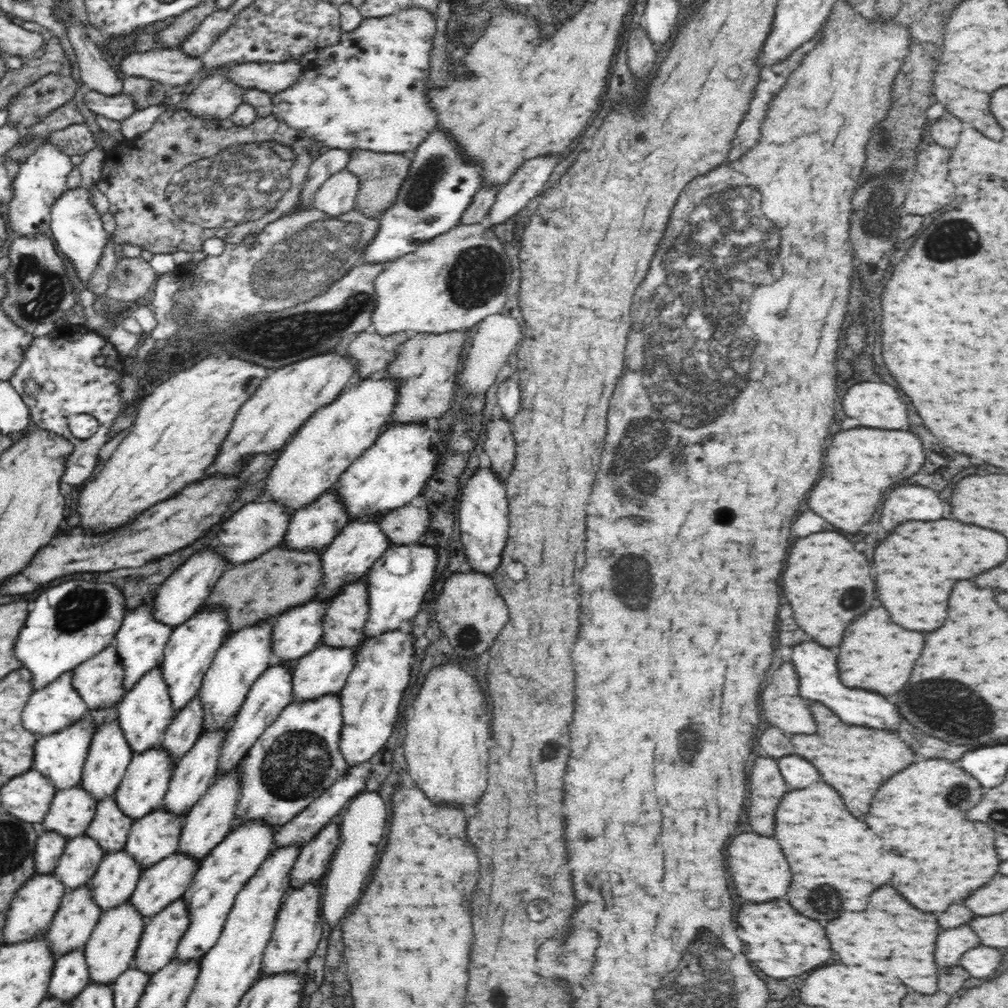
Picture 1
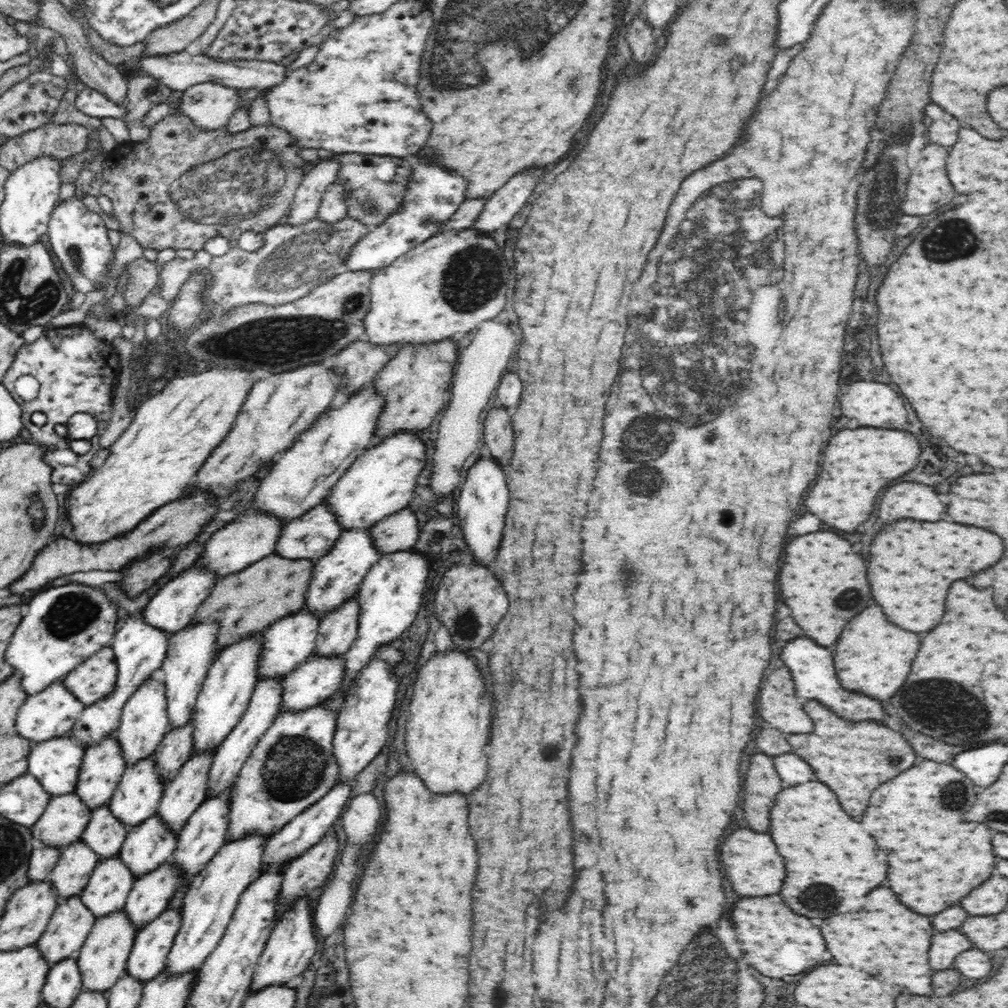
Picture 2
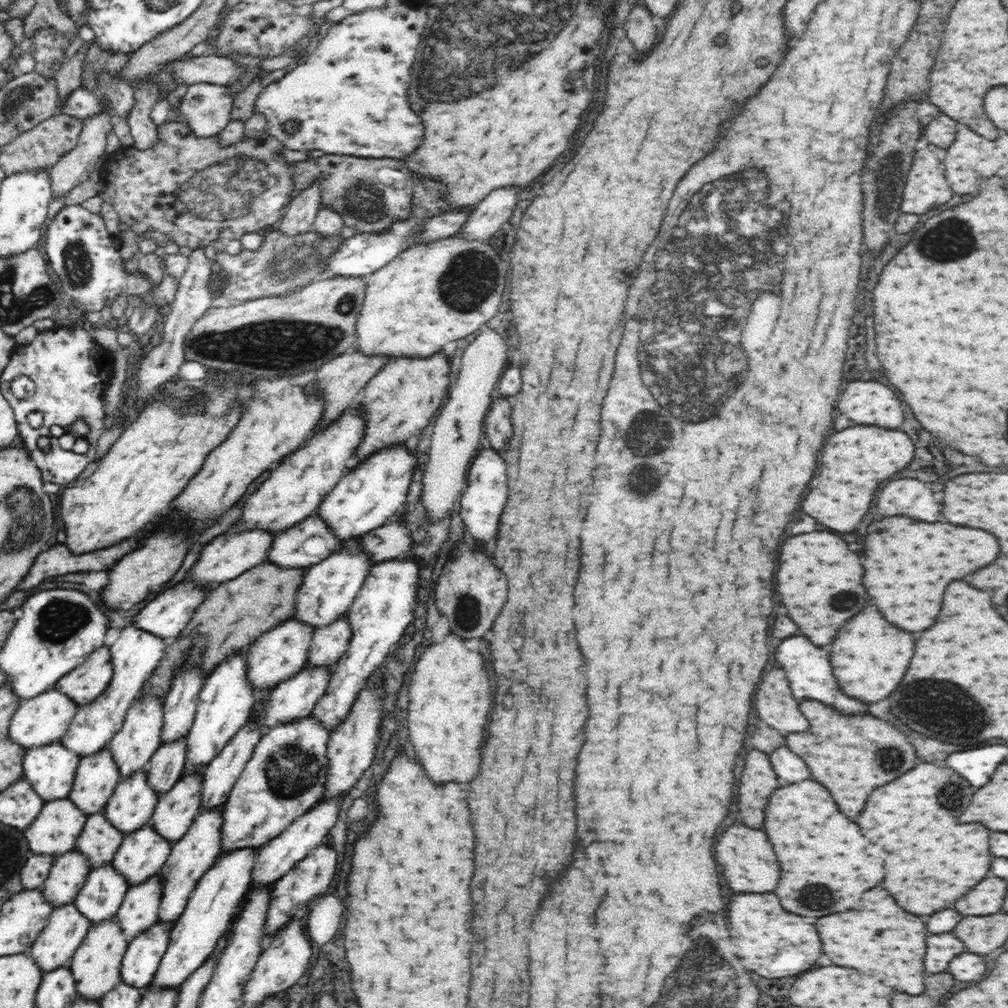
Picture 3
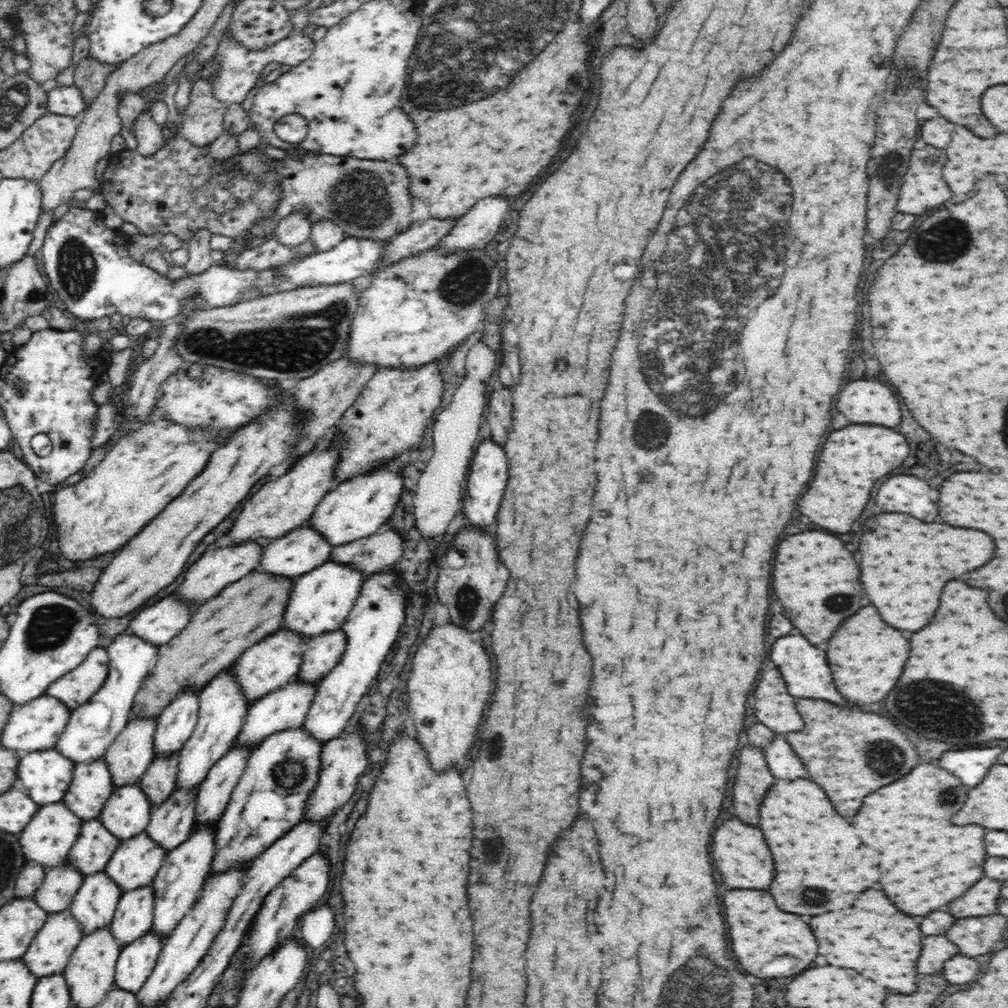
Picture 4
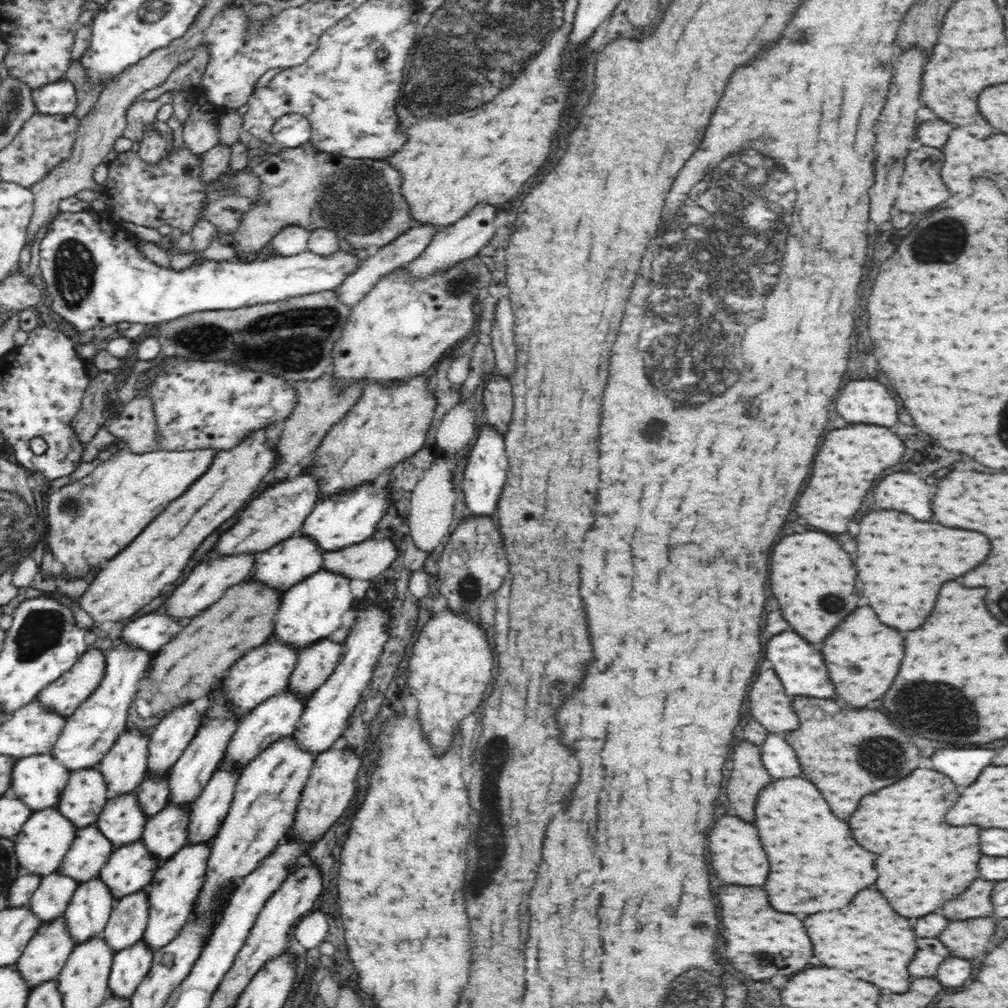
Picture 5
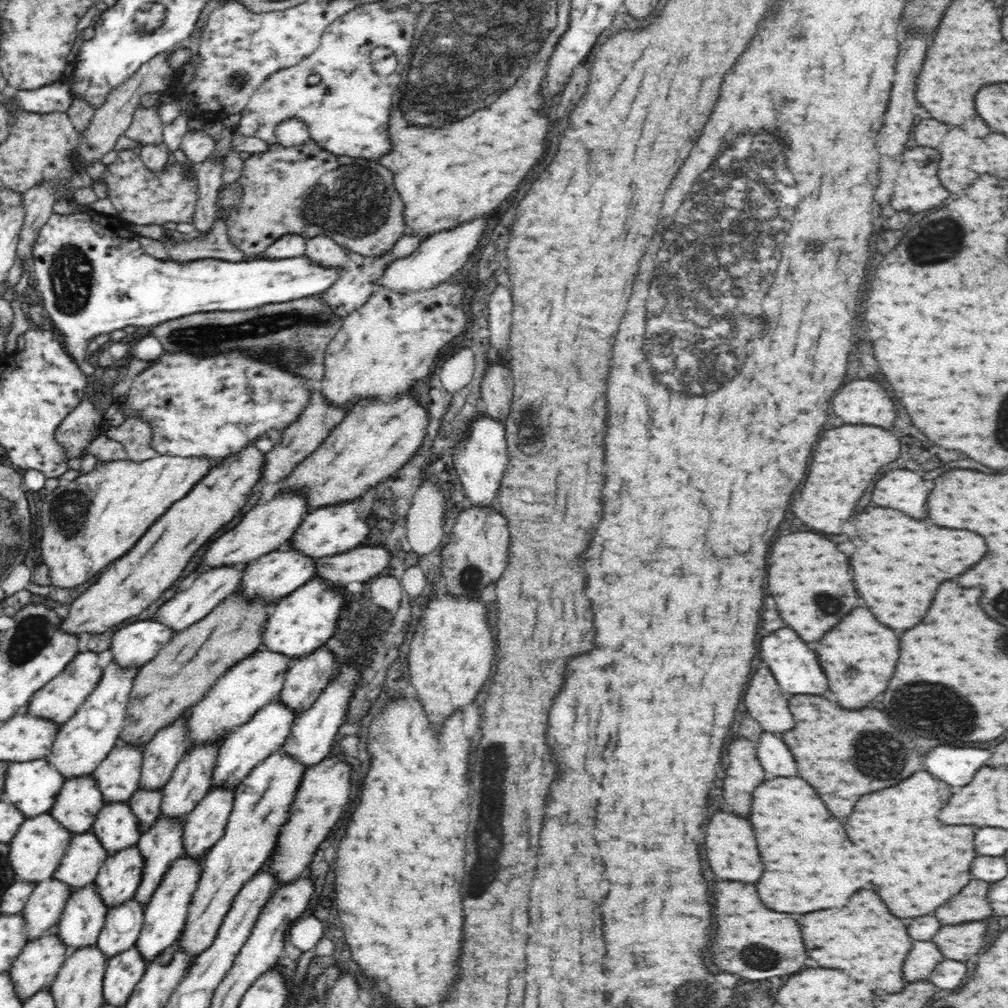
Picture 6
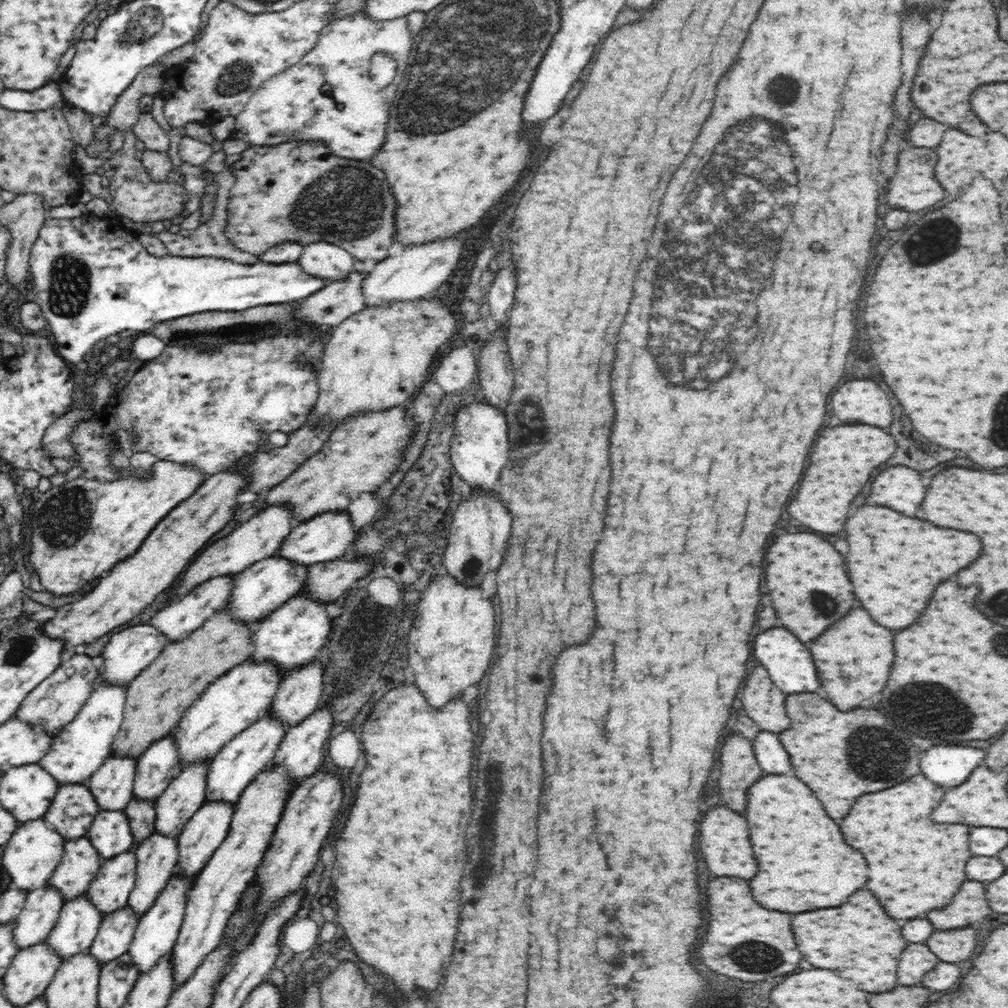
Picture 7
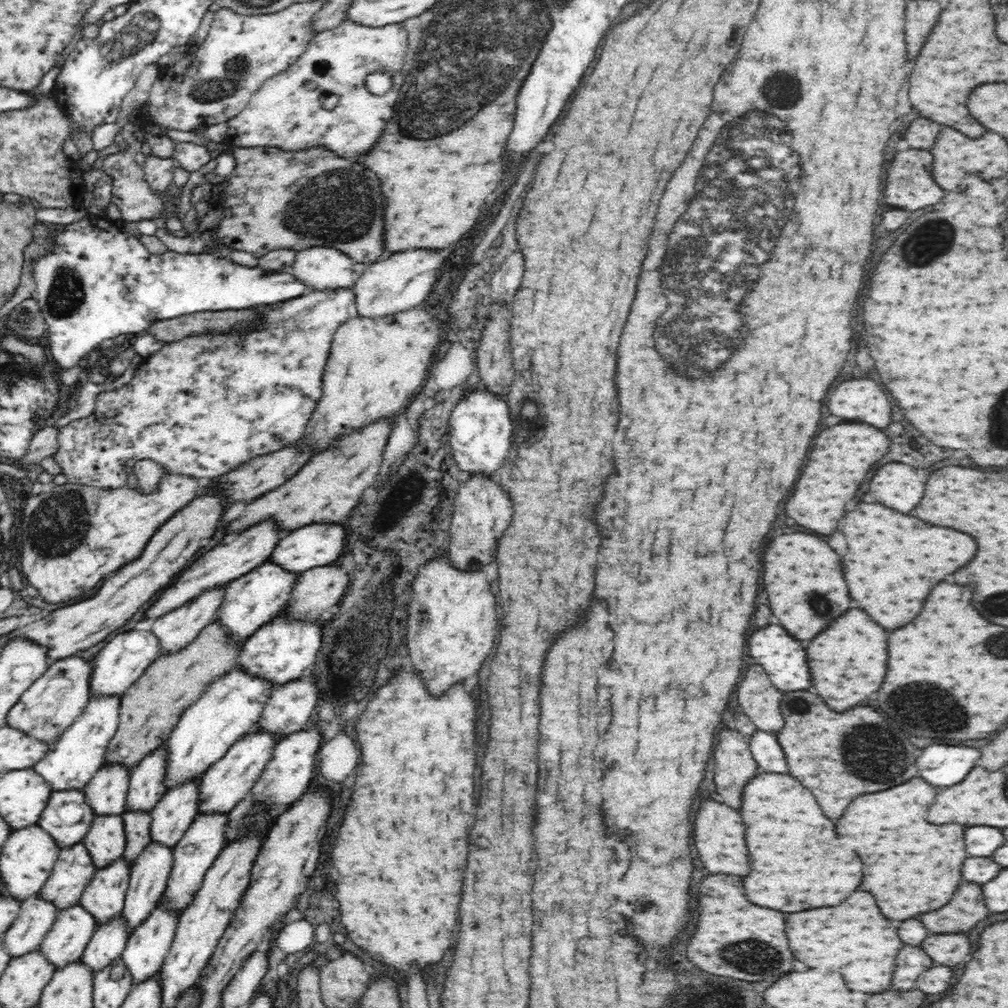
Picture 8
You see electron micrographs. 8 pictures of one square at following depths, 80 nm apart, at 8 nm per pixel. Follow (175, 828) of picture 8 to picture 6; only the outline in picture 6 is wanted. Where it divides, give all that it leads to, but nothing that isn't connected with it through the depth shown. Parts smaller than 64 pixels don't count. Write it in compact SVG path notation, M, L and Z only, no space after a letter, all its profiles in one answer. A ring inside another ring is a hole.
M221 742L209 743L208 745L199 745L187 750L178 766L174 768L170 780L167 780L161 790L161 816L166 818L185 818L190 812L194 811L194 808L206 797L206 792L212 786L213 770L217 763L218 751L221 746Z

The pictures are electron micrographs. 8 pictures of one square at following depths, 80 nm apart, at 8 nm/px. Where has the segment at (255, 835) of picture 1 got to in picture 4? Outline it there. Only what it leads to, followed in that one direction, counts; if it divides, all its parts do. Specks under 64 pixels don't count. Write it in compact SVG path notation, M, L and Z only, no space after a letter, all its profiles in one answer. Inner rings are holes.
M238 866L238 868L228 870L228 872L212 874L204 882L192 910L182 917L180 924L166 938L153 971L146 982L138 989L138 992L135 992L138 1006L162 1004L171 995L171 992L190 976L190 973L210 950L216 935L223 929L226 915L244 884L245 874L246 870Z

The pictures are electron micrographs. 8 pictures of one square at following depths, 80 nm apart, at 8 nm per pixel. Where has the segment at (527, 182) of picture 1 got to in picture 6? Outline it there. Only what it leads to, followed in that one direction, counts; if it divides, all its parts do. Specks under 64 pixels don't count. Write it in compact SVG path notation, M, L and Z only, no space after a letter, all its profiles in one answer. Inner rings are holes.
M487 216L477 217L472 222L460 223L452 230L444 230L432 234L420 243L420 246L406 258L394 259L387 264L385 271L380 278L376 279L375 290L383 286L394 292L416 292L416 290L426 290L438 286L440 282L449 280L457 274L457 271L470 264L468 256L476 250L484 230L486 230Z

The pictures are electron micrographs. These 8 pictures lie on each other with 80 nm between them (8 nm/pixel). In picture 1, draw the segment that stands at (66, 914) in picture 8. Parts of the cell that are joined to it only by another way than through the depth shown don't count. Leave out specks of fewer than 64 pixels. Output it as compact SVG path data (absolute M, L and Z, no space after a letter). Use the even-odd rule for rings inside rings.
M125 850L106 853L90 880L92 900L103 912L132 896L144 868Z

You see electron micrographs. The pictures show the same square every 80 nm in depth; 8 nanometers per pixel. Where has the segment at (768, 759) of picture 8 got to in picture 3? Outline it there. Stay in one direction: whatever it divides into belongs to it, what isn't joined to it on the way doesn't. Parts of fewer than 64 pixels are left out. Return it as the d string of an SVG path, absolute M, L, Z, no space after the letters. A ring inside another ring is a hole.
M788 746L776 748L772 754L769 754L769 759L778 778L784 780L786 784L794 784L794 782L812 778L806 764L794 752L790 752Z

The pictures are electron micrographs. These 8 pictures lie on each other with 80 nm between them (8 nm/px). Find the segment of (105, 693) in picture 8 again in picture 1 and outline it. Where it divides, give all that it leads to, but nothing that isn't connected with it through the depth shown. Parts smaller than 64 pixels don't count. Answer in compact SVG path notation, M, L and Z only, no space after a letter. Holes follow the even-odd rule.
M213 547L208 550L194 552L182 566L174 570L174 574L163 582L153 593L154 620L168 626L180 626L190 620L203 602L210 596L211 590L216 586L218 579L227 570L227 560L219 556Z

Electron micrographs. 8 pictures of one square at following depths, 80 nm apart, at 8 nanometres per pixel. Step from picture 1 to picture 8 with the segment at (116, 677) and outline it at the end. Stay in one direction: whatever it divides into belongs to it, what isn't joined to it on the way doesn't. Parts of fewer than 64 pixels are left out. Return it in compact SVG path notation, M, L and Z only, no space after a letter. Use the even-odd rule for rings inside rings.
M78 654L53 661L52 666L46 669L46 674L28 687L28 690L20 696L18 704L10 708L9 715L6 715L6 725L48 746L56 743L86 709L92 697L90 693L92 669L91 662L84 660Z

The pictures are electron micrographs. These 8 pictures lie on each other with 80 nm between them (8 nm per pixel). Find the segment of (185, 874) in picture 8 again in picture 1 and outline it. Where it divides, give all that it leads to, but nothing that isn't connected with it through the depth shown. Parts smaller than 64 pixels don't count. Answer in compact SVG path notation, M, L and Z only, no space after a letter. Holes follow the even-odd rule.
M295 662L272 664L262 674L261 678L251 687L249 694L246 696L245 704L242 704L240 711L236 714L230 732L226 736L226 742L221 748L218 761L217 776L228 774L247 755L247 752L256 743L256 740L273 724L273 720L287 705L293 704L294 685L292 685L292 672L294 672Z

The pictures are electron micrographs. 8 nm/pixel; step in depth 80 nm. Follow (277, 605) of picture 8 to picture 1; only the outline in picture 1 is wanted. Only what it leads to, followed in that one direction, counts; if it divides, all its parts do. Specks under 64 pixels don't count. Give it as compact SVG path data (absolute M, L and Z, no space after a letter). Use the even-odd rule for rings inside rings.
M334 484L328 492L324 492L318 496L318 500L302 506L302 508L293 512L290 517L290 522L284 535L282 545L290 550L324 550L328 544L336 538L339 532L349 522L349 516L346 514L343 504L337 496L337 484Z

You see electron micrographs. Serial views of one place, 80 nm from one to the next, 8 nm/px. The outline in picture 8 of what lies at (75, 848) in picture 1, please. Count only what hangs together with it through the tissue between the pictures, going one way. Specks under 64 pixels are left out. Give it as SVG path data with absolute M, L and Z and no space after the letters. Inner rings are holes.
M39 893L21 902L20 912L2 934L11 959L39 950L56 920L57 912L57 908L49 900L42 900Z

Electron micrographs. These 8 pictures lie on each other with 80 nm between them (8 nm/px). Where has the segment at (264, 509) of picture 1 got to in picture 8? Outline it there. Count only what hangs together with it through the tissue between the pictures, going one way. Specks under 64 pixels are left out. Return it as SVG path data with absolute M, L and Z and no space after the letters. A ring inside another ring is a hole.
M226 584L214 586L194 600L188 600L180 608L166 612L154 619L151 631L161 646L161 654L178 652L190 644L202 628L217 620L218 608L222 604Z

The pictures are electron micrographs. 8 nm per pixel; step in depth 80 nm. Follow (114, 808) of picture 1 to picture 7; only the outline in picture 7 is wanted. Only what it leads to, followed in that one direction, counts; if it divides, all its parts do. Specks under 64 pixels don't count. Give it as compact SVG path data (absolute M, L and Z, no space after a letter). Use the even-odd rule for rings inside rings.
M86 836L68 840L62 860L54 869L48 885L59 890L64 903L78 898L80 894L85 894L88 890L102 862L98 851Z

